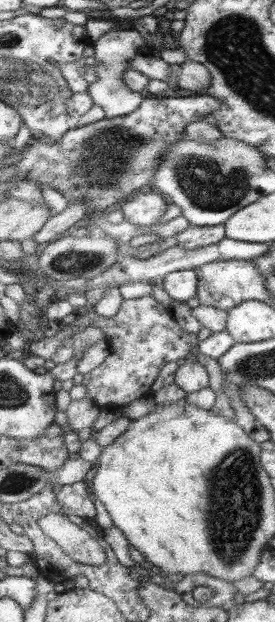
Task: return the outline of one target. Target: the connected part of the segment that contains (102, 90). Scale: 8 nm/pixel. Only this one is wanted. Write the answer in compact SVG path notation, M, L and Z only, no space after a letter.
M111 29L103 34L97 41L93 42L94 56L98 60L98 66L95 71L98 75L98 81L89 84L88 94L93 98L93 104L99 106L104 111L104 117L115 118L135 112L144 101L143 96L133 92L125 84L125 73L129 71L130 62L138 54L148 54L152 50L145 36L136 29Z

